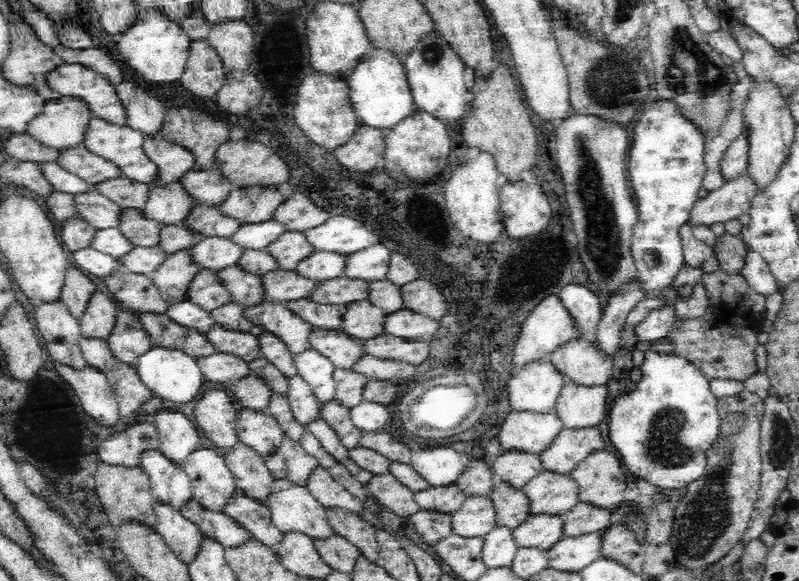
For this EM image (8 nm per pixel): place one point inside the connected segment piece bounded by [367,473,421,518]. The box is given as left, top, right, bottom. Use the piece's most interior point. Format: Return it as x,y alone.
387,489

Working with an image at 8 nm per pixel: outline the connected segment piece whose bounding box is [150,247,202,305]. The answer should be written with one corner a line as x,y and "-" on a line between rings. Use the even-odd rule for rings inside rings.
186,247
173,252
150,277
171,305
187,299
188,291
201,270
199,261
194,257
194,247

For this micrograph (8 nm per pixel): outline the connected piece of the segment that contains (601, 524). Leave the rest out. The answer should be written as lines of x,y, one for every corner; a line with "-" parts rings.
579,500
574,508
562,515
565,522
564,534
565,536
580,536
581,533
604,532
611,525
611,516
611,510
593,502

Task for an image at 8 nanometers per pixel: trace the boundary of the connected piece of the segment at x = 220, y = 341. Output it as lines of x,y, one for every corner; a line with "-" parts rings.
215,322
207,335
216,345
217,352
234,352
248,363
262,356
259,335
256,333
228,328

